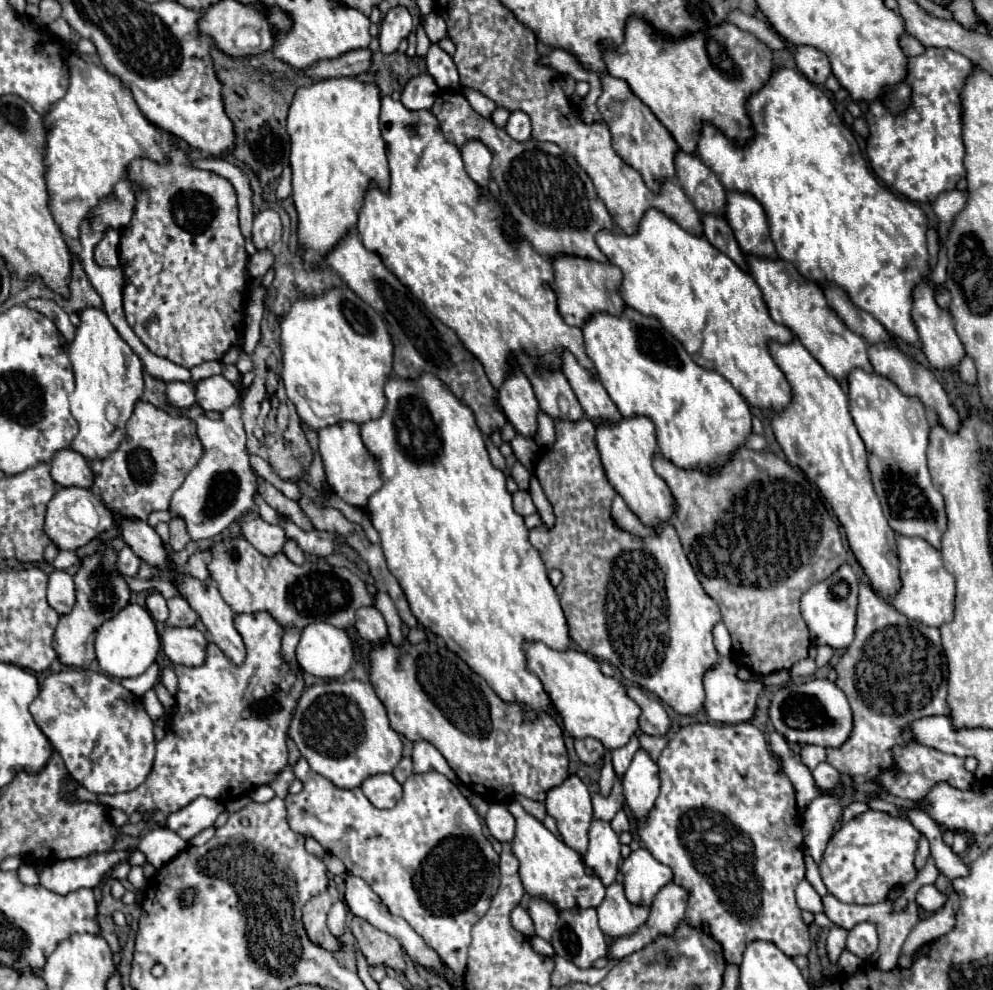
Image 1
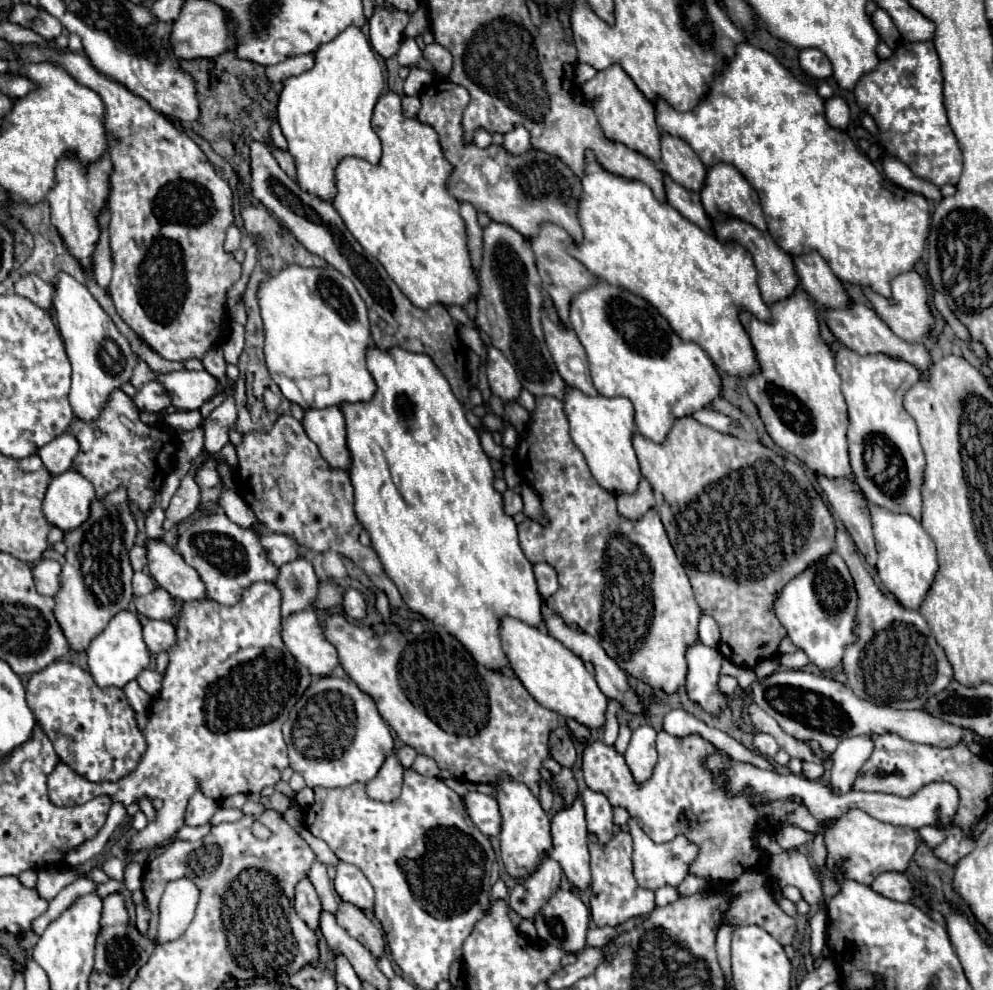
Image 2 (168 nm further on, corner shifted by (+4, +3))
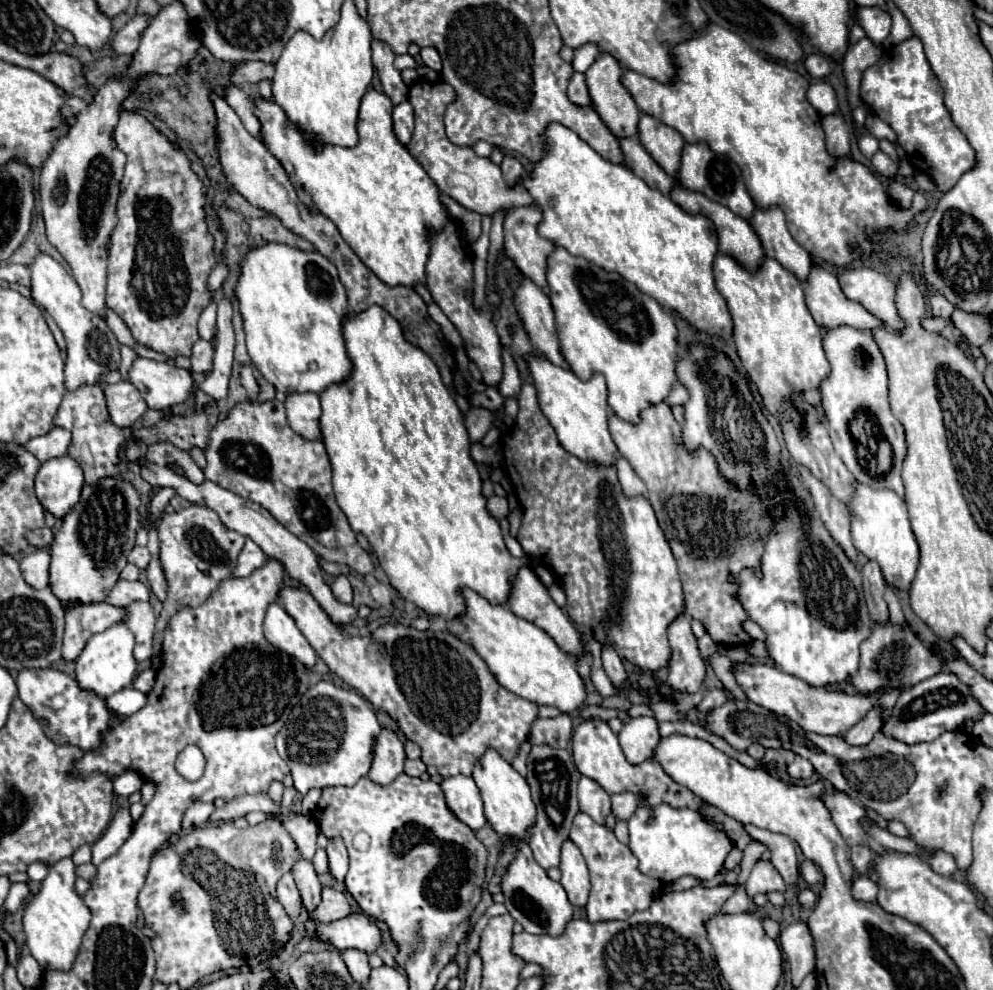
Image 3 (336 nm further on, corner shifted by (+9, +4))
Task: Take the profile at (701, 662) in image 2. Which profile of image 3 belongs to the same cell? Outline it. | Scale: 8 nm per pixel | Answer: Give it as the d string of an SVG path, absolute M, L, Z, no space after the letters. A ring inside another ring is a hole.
M679 615L669 625L669 643L671 643L671 663L667 685L675 693L695 693L705 681L707 665L697 647L697 637L691 631L689 617Z

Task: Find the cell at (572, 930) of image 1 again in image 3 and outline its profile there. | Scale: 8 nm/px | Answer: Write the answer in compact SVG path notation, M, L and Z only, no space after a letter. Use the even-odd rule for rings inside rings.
M519 843L519 855L515 857L515 861L509 865L501 889L505 893L505 905L507 911L513 915L515 921L519 921L527 933L533 935L551 935L551 937L559 937L565 933L567 923L573 919L573 911L575 907L571 905L571 901L567 899L565 889L561 887L561 883L553 881L547 877L547 873L537 867L529 845L527 843Z

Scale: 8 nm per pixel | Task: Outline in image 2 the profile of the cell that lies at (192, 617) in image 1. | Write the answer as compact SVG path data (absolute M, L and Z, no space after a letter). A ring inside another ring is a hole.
M162 588L150 592L150 596L136 596L134 606L140 614L152 620L170 620L176 614L174 598Z

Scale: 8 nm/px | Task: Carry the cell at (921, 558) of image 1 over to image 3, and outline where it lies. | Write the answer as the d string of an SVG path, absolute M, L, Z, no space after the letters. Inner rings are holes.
M855 483L855 499L851 507L851 535L853 545L867 559L879 563L885 581L901 591L909 591L917 567L919 567L919 545L909 527L907 505L893 491L871 489L867 485Z

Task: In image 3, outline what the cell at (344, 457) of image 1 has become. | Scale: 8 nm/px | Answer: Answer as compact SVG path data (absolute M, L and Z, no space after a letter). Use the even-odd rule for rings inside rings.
M289 393L285 401L287 419L295 433L305 439L321 439L321 403L315 393Z

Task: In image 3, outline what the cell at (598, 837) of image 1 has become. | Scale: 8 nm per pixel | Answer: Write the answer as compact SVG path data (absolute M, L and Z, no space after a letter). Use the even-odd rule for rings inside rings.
M581 777L579 781L579 807L587 813L595 823L605 823L611 813L611 797L603 791L599 783L589 777Z

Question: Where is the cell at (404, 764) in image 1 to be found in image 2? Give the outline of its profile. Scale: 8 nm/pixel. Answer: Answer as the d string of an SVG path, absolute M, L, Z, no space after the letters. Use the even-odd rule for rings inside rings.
M402 746L402 748L396 752L396 756L398 756L398 760L400 760L400 764L402 764L404 768L410 768L412 762L414 762L414 758L418 756L418 752L416 752L414 748L410 748L410 746Z

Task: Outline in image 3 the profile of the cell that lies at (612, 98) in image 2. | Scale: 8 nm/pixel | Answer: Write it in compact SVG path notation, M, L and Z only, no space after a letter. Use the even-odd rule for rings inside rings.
M603 53L595 59L595 63L585 71L585 79L587 79L587 89L589 89L589 97L591 97L591 105L597 111L597 115L601 117L601 121L611 129L611 133L617 139L625 139L625 137L633 137L639 131L639 119L641 119L641 111L637 107L637 103L633 101L631 93L627 91L627 87L623 85L623 69L621 65L609 55Z

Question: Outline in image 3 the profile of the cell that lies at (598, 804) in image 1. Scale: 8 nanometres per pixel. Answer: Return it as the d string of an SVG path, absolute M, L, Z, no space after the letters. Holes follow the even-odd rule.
M587 719L575 729L575 733L573 733L573 759L575 759L575 765L577 765L579 773L593 779L593 781L597 781L609 795L633 791L635 795L641 795L641 805L647 807L647 809L655 809L661 803L667 803L667 805L677 807L677 809L687 807L687 809L693 809L697 813L701 813L701 817L707 823L711 823L715 829L723 831L721 823L717 823L713 817L709 817L701 811L701 805L705 805L705 801L699 795L695 795L693 791L689 791L687 787L681 787L679 783L675 783L663 771L663 767L657 763L655 757L649 757L647 761L643 761L639 765L629 765L625 761L625 755L623 755L621 747L619 747L617 735L609 729L607 721L603 721L603 719Z

